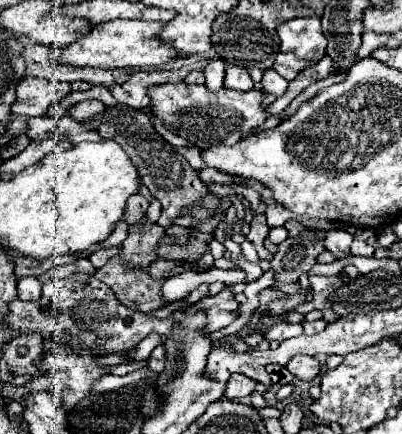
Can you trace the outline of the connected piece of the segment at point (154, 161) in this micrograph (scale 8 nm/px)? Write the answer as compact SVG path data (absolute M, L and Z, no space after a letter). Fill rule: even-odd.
M116 105L104 111L104 119L106 121L98 127L98 133L102 135L102 139L112 139L124 147L124 151L140 173L142 185L146 185L150 193L162 203L162 215L158 223L164 229L174 217L180 217L180 209L184 207L184 203L196 203L196 199L201 199L208 193L198 173L188 165L188 161L180 153L172 149L170 143L164 141L164 137L154 129L146 113L136 111L128 105Z

